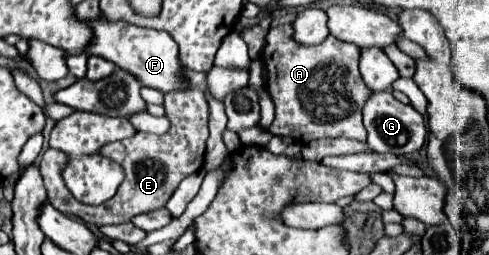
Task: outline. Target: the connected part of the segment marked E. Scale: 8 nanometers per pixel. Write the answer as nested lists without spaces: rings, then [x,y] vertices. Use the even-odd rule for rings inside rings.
[[[188,89],[180,93],[168,93],[164,101],[164,109],[166,109],[166,117],[172,123],[166,135],[136,133],[126,141],[108,143],[98,151],[108,159],[118,159],[118,161],[122,159],[124,169],[128,169],[126,181],[120,185],[118,193],[102,205],[84,205],[78,199],[74,199],[62,179],[62,171],[68,165],[68,157],[62,151],[52,147],[44,151],[40,173],[44,177],[44,187],[48,191],[50,205],[62,213],[72,213],[90,225],[130,223],[136,215],[164,209],[174,189],[178,187],[178,183],[188,175],[200,171],[204,165],[204,151],[206,151],[206,139],[208,139],[208,103],[200,89]]]

